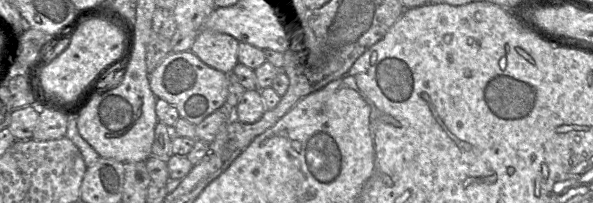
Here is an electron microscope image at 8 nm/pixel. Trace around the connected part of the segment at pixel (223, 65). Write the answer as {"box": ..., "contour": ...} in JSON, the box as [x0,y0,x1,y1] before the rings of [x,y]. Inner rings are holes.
{"box":[191,29,239,74],"contour":[[[202,29],[191,51],[206,65],[228,74],[238,63],[239,43],[231,35]]]}

